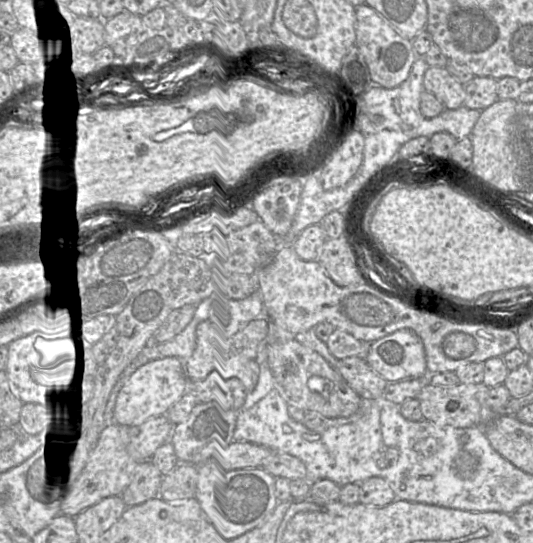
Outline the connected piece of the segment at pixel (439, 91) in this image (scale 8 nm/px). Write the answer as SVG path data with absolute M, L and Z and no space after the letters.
M429 67L424 74L424 89L432 93L446 109L457 109L464 104L464 85L446 68Z

